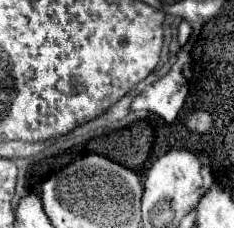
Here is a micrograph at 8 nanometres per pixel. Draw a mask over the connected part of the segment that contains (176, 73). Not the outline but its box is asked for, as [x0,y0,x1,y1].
[131,50,191,121]

